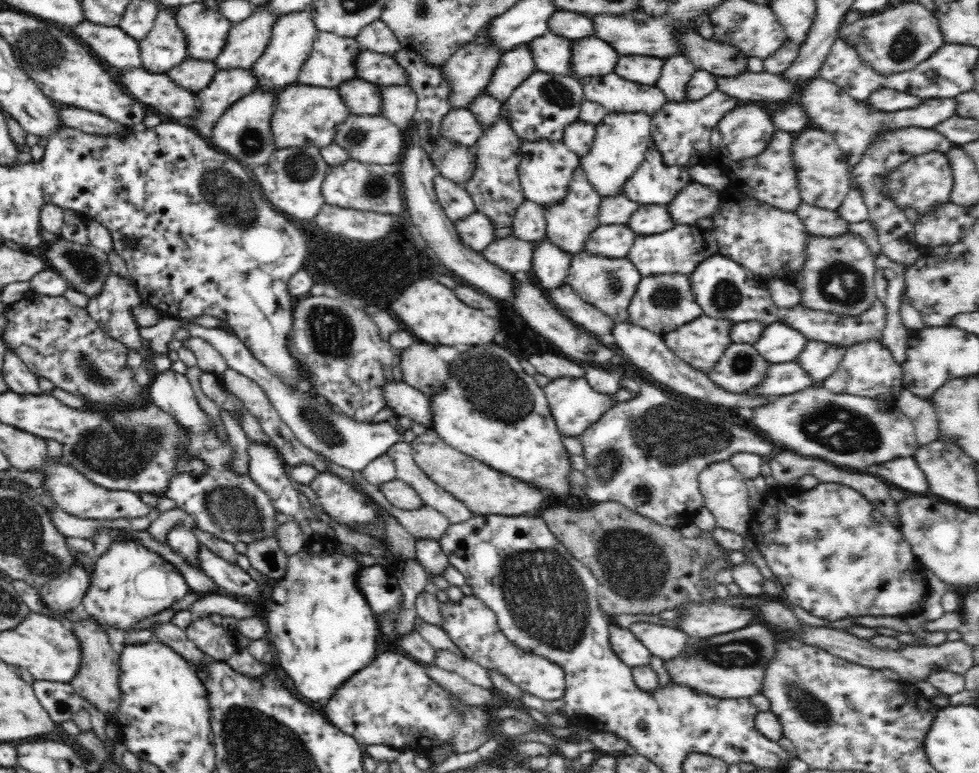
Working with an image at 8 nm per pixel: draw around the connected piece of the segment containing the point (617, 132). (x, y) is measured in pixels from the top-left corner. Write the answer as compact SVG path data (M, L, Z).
M612 112L595 127L594 142L590 150L581 157L581 166L601 198L616 197L622 194L623 185L644 162L647 150L654 147L651 117L645 112Z

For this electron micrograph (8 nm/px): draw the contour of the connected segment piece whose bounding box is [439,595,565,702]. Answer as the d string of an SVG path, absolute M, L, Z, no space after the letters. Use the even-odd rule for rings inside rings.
M463 596L458 603L448 601L439 604L441 628L463 653L463 657L480 664L484 669L497 670L522 691L534 697L555 702L562 699L565 692L565 673L554 662L525 652L506 638L497 623L496 613L486 607L476 596Z

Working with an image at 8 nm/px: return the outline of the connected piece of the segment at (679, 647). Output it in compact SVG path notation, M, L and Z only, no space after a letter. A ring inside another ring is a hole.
M650 622L632 623L629 629L653 656L664 662L680 657L690 640L690 636L680 628Z

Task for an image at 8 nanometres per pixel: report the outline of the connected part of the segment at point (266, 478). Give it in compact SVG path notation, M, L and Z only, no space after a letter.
M256 443L248 444L249 476L256 486L269 498L278 513L301 517L298 490L292 486L290 474L285 472L283 456L275 446Z

